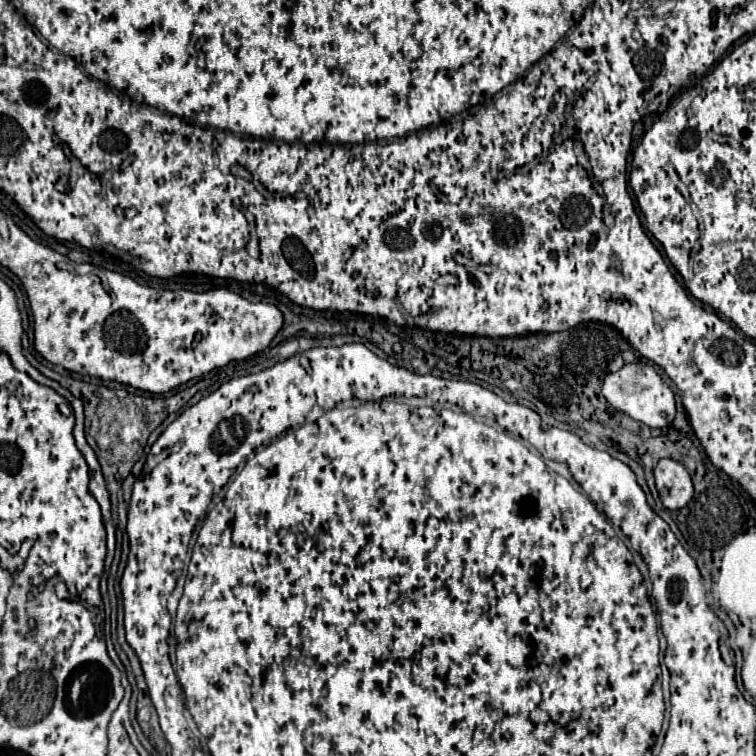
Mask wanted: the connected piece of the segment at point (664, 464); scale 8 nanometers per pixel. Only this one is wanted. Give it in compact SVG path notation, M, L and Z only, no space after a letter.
M668 458L660 460L658 466L654 468L654 480L662 504L670 510L684 508L694 496L690 474L676 460L668 460Z

